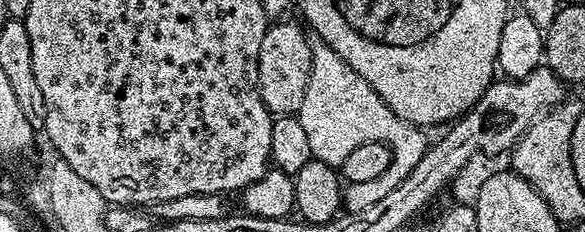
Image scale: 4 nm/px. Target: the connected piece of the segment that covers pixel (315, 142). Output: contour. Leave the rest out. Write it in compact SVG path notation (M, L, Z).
M317 43L312 50L312 73L310 82L306 86L306 99L298 113L307 136L310 137L310 150L313 157L327 164L338 166L355 150L366 142L382 142L392 152L392 161L382 174L382 178L376 178L374 182L362 182L345 187L342 192L342 204L349 213L361 212L368 206L374 206L374 202L382 202L390 190L398 186L414 170L418 159L416 152L417 125L408 124L330 46Z

